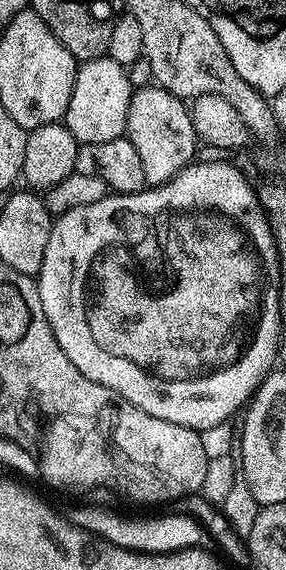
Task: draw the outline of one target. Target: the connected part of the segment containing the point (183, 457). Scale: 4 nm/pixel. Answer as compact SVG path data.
M125 401L122 411L118 411L118 443L122 443L134 459L162 467L167 474L174 475L178 483L186 483L187 493L201 492L210 459L204 453L204 441L199 432L172 421L160 421L160 417L152 417L152 413L144 413L144 409Z

